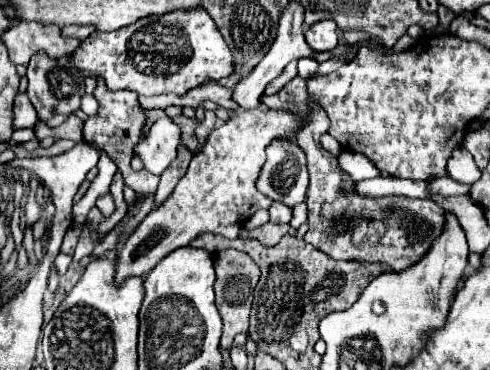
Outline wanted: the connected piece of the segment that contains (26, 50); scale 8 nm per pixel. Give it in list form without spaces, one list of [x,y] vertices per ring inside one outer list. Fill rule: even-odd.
[[[26,21],[12,25],[2,39],[8,47],[8,55],[14,65],[28,65],[30,57],[38,51],[46,51],[46,55],[54,59],[70,55],[80,45],[80,41],[74,37],[62,37],[62,29],[58,25]]]

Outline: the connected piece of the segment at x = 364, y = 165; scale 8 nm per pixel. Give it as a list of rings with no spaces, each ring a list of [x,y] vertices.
[[[342,151],[338,157],[340,169],[346,171],[354,181],[362,181],[362,179],[372,179],[372,177],[380,177],[380,171],[372,165],[372,161],[368,157],[364,157],[362,153],[352,153],[352,151]]]

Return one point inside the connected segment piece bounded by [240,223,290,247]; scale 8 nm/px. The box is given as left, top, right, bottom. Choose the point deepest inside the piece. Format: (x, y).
(269, 234)

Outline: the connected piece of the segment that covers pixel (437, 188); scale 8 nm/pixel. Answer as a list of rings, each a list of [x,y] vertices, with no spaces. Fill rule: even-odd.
[[[438,177],[434,181],[428,181],[428,187],[432,193],[440,193],[444,197],[450,197],[450,195],[468,195],[470,187],[468,185],[462,185],[458,181],[454,181],[452,177]]]

